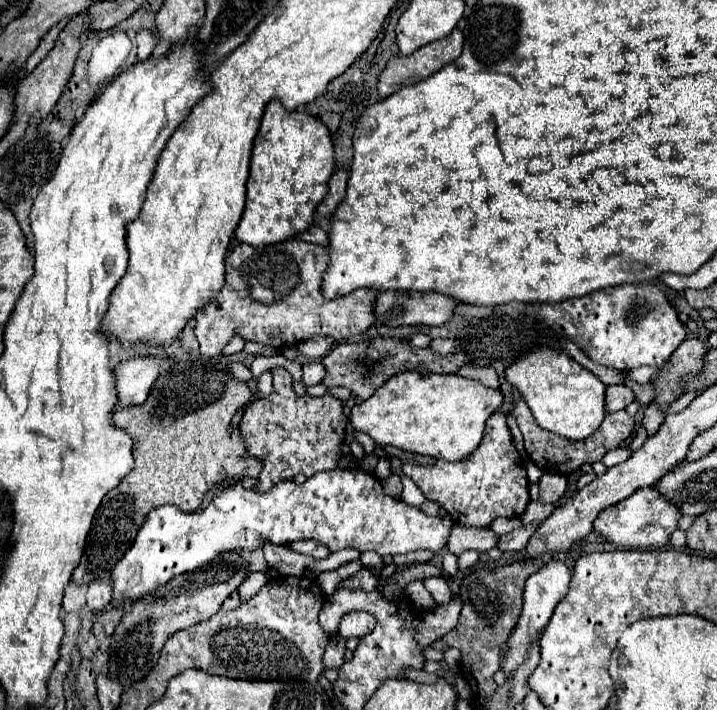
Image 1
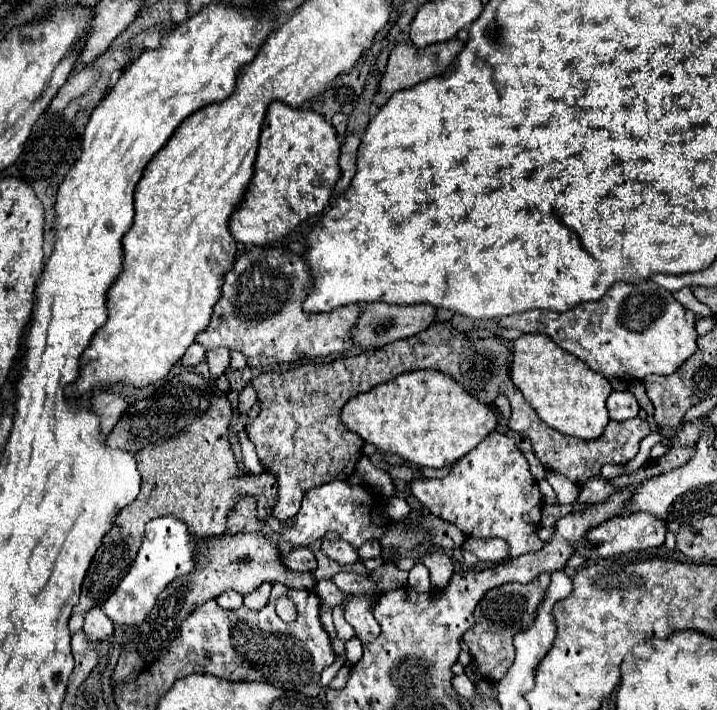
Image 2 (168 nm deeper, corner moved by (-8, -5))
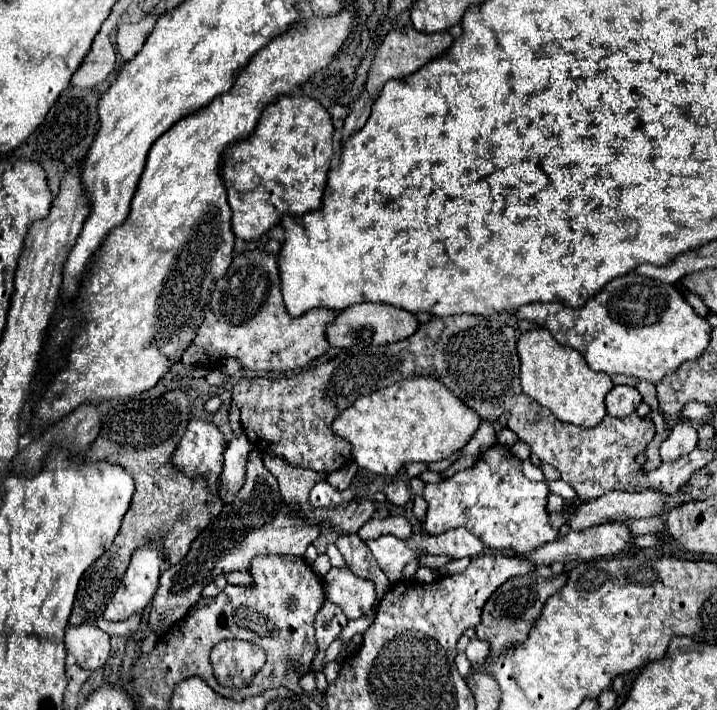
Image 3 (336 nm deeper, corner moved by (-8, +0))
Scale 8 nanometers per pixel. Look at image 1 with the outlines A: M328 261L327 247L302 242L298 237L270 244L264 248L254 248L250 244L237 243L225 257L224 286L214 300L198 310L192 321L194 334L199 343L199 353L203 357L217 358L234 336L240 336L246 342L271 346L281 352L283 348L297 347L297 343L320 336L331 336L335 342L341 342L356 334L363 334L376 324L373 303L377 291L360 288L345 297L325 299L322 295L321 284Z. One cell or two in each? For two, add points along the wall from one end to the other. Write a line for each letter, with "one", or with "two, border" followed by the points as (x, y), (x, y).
A: one

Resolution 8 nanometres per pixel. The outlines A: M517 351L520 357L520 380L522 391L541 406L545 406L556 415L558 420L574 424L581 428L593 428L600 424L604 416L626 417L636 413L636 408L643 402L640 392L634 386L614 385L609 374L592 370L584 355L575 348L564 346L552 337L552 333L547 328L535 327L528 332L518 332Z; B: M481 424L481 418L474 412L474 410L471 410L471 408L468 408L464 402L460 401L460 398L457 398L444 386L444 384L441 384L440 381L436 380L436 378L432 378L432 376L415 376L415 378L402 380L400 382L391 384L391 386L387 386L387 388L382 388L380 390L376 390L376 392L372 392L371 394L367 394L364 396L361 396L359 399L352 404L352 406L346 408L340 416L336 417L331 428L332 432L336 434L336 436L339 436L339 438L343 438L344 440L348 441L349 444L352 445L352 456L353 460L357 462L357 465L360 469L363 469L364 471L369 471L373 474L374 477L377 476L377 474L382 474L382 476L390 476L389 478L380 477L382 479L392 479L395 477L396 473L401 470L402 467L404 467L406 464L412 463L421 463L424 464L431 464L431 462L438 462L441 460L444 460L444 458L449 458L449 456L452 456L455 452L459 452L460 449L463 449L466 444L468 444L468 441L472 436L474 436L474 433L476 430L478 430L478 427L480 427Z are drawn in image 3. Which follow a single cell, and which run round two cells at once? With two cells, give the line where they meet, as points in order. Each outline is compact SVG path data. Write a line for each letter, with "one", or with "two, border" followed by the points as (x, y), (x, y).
A: two, border (614, 385), (607, 392), (604, 399), (607, 414)
B: one

